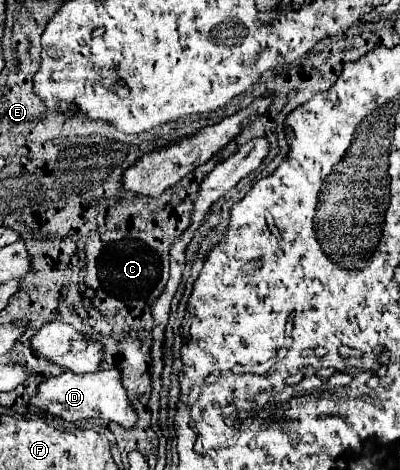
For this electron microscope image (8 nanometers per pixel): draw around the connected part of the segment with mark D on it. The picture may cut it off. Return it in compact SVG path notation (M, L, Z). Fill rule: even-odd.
M117 369L95 371L95 373L85 373L85 375L65 371L63 375L49 377L47 381L37 385L37 391L29 399L27 405L39 407L43 411L49 411L69 421L79 421L85 417L101 417L105 421L115 421L123 427L131 427L137 421L133 407L127 403L127 393L121 385L121 373Z

